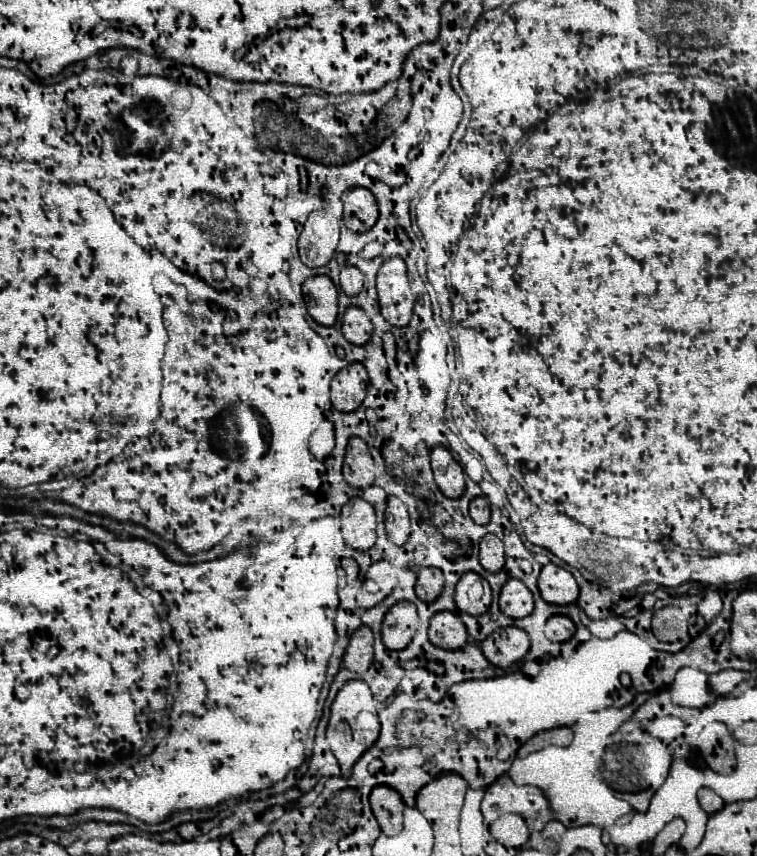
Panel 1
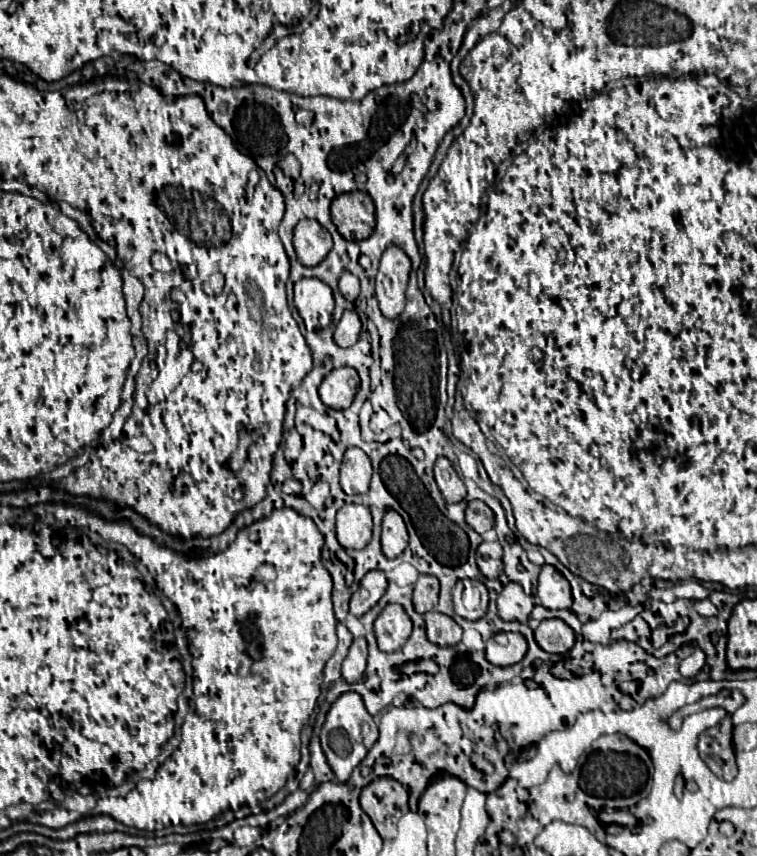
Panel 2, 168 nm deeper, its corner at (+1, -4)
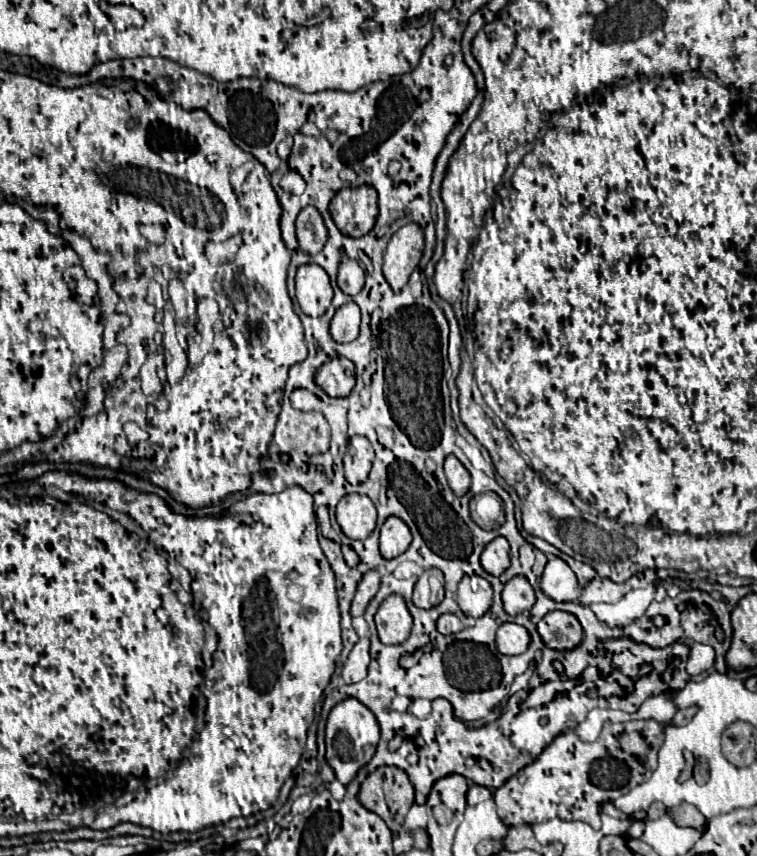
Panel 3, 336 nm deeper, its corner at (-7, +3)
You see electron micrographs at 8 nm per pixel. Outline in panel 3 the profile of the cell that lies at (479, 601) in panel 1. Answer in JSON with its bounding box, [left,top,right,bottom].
[458,576,492,618]

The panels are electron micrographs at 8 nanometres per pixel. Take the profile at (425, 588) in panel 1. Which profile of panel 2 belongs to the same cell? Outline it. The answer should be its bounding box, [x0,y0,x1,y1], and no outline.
[414,575,438,613]

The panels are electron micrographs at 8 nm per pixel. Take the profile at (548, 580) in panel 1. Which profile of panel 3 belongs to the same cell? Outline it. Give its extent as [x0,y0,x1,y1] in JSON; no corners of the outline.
[540,558,580,602]

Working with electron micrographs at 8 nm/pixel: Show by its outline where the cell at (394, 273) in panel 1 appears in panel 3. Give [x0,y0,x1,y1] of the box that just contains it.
[384,222,424,292]

